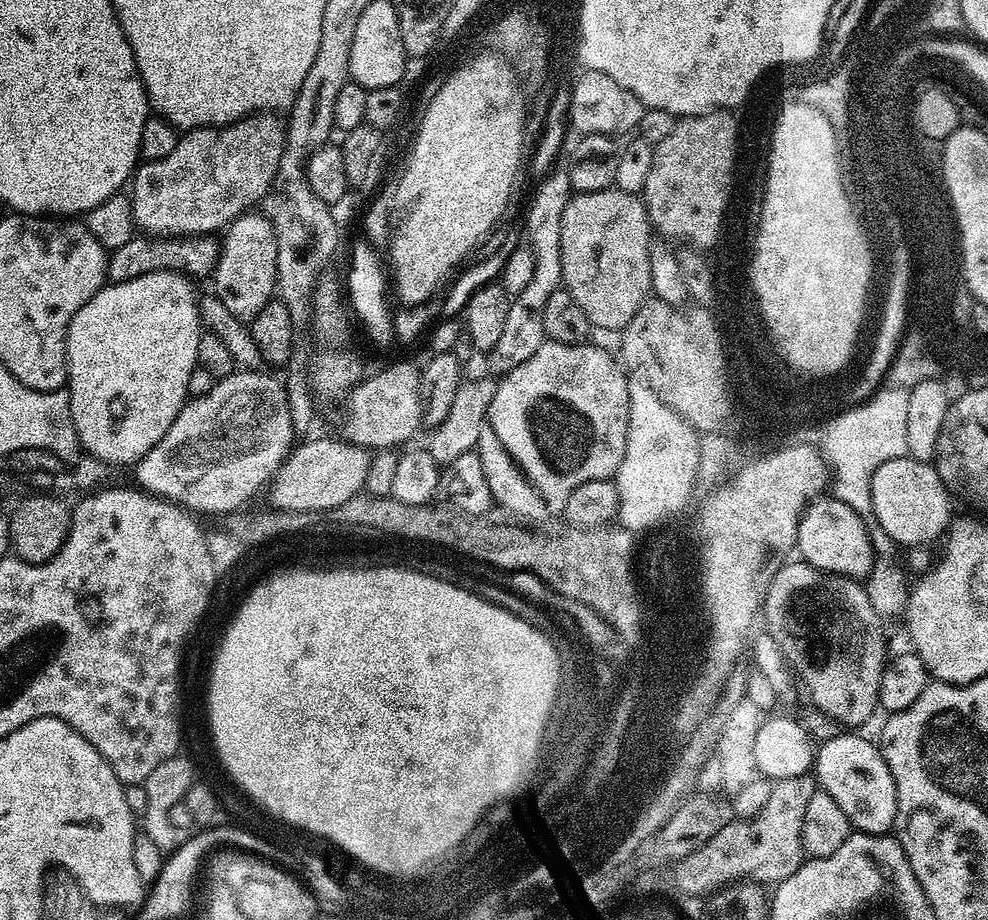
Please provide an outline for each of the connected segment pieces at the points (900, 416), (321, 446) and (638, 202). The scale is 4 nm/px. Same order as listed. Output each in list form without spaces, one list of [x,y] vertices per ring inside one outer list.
[[[884,386],[877,390],[864,403],[855,407],[845,408],[839,414],[833,415],[824,428],[823,457],[830,472],[830,488],[835,499],[846,502],[850,510],[865,518],[874,517],[874,502],[872,501],[872,479],[874,470],[882,466],[882,462],[890,462],[890,458],[898,458],[908,451],[906,446],[906,410],[910,407],[908,401],[909,389]]]
[[[324,436],[321,440],[308,440],[293,447],[270,481],[273,509],[281,512],[331,513],[340,508],[342,502],[362,491],[370,461],[369,449],[349,444],[343,438],[335,439]]]
[[[615,186],[606,190],[575,193],[566,202],[566,210],[562,210],[560,242],[563,291],[568,292],[578,306],[582,306],[582,314],[586,314],[593,329],[606,327],[623,330],[645,300],[652,296],[650,250],[654,243],[654,229],[648,220],[643,199],[637,193]]]

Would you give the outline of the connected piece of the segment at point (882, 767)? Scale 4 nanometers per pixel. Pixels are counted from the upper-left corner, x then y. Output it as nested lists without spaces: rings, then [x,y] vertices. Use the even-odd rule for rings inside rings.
[[[841,734],[823,741],[814,752],[816,783],[838,806],[858,832],[882,836],[893,831],[896,823],[896,787],[879,747],[864,736]]]

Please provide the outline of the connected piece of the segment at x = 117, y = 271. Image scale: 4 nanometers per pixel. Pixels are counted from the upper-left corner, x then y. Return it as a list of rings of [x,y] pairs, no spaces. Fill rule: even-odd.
[[[137,234],[130,242],[126,242],[126,246],[111,249],[108,258],[108,280],[129,280],[158,270],[182,272],[189,278],[211,277],[219,256],[219,243],[211,235],[153,238],[147,234]]]

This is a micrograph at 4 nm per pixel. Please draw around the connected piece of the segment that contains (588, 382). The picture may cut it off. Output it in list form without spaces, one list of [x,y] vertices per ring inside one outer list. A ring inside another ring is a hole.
[[[548,340],[526,362],[514,366],[510,371],[499,377],[496,385],[496,393],[490,401],[489,409],[486,410],[484,425],[481,427],[481,434],[478,443],[478,451],[482,458],[482,470],[486,470],[486,482],[490,482],[493,501],[501,504],[508,512],[517,512],[520,516],[544,516],[547,512],[563,513],[566,502],[582,482],[591,480],[607,480],[615,477],[620,468],[622,458],[626,454],[626,438],[628,437],[628,415],[630,414],[630,394],[628,393],[629,377],[624,376],[625,369],[621,361],[611,352],[600,349],[593,342],[582,344],[563,344]]]

